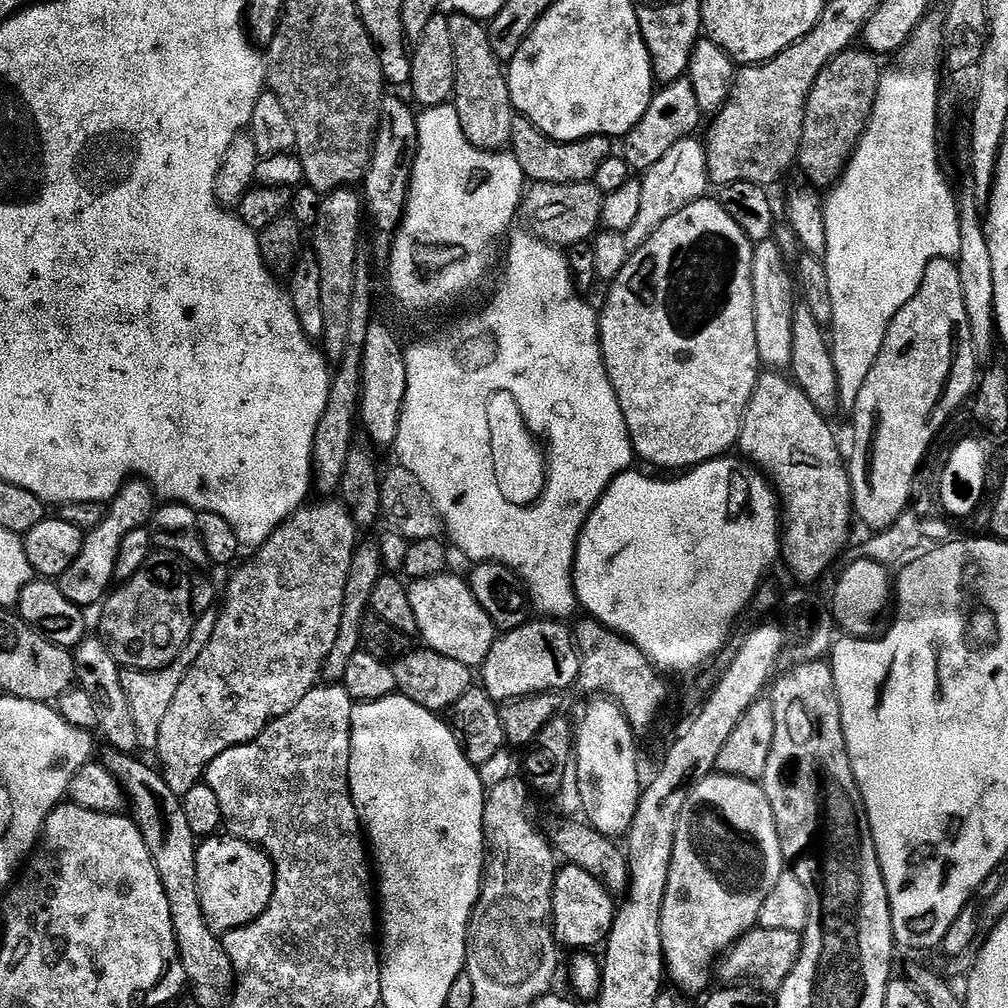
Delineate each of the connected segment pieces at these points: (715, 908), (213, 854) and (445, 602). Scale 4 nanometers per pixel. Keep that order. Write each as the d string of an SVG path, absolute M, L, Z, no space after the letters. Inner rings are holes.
M723 774L705 776L698 781L688 793L682 806L682 814L678 814L674 834L674 858L670 862L670 878L660 915L660 937L664 954L670 954L670 946L666 946L672 938L670 924L684 924L680 926L680 934L684 934L686 946L680 950L676 948L676 954L682 956L664 956L667 979L673 980L681 993L709 991L708 983L712 976L714 980L718 957L728 952L745 932L757 927L762 902L766 902L766 894L774 890L774 882L778 882L784 871L786 861L780 845L778 826L763 787L754 780Z
M231 834L211 835L197 847L196 869L202 914L216 933L225 934L224 932L232 932L235 928L247 929L248 925L260 919L263 912L270 906L270 898L274 894L276 885L276 867L272 865L272 859L264 849L248 844L245 840L238 840Z
M452 575L415 581L408 590L410 606L414 606L418 636L428 643L425 645L431 651L446 654L446 658L454 658L454 662L462 662L467 668L476 670L490 654L498 629L474 598L469 581Z

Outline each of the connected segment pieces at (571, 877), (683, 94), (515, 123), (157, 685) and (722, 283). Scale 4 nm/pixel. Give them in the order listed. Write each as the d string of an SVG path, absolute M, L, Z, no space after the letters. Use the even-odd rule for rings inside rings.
M565 863L557 871L552 887L552 930L556 933L557 945L564 947L565 944L571 950L599 949L614 926L617 907L613 894L598 877L582 866Z
M687 78L663 85L653 95L646 114L642 114L639 122L628 131L627 136L623 137L622 155L629 169L633 173L637 172L636 174L649 172L655 164L662 162L664 155L673 146L678 146L678 142L689 139L695 133L692 131L699 126L700 119L702 119L702 113L698 94L694 94L694 86Z
M512 117L512 143L510 151L525 177L538 184L586 184L595 181L598 166L614 154L613 141L607 136L588 136L584 140L551 140L539 132L526 117Z
M201 611L196 617L196 625L190 638L182 646L182 650L164 668L155 668L152 672L139 670L121 671L120 681L126 690L126 698L130 702L130 714L134 714L136 727L136 743L141 749L155 750L158 746L158 734L162 726L162 718L166 718L166 710L170 710L170 702L174 702L174 694L178 694L178 686L186 678L186 674L194 666L196 659L206 650L206 642L210 642L210 634L214 634L217 613Z
M719 199L695 200L690 206L678 210L678 214L666 218L666 222L662 222L658 230L654 230L652 237L638 251L629 255L621 272L611 281L612 289L608 292L604 312L602 308L598 316L602 358L614 394L622 406L622 414L626 418L628 436L632 439L635 455L639 459L641 456L646 463L653 464L656 468L691 470L697 464L723 457L731 453L728 452L731 448L737 447L740 439L740 423L744 421L744 412L748 409L756 380L762 371L756 341L756 311L754 310L754 282L752 281L753 247L753 240L744 233L742 226L738 226L738 222L734 222L734 218L730 218L730 214L726 214Z

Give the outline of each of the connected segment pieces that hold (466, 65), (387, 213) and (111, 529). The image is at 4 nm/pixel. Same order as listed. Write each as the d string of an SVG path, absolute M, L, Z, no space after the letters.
M464 13L449 17L453 39L455 66L452 105L456 112L514 112L503 63L493 53L487 27Z
M385 95L380 106L380 125L372 142L372 161L362 181L362 199L367 215L380 232L395 233L408 204L408 183L412 181L412 163L416 161L417 113L411 112L398 97Z
M132 478L123 484L120 493L112 497L107 507L108 513L102 522L85 535L82 550L78 558L70 562L70 570L66 570L58 577L58 587L62 590L62 594L66 594L70 602L85 610L91 609L91 604L99 605L109 595L116 580L116 563L118 550L122 550L122 538L126 538L130 530L143 528L151 521L152 513L158 507L158 497L147 480Z

